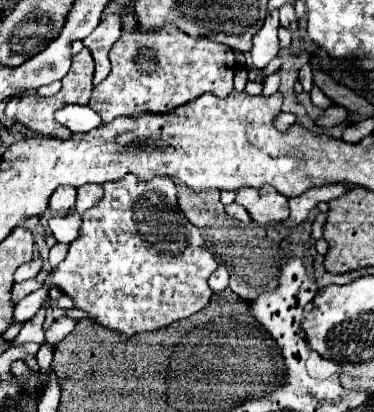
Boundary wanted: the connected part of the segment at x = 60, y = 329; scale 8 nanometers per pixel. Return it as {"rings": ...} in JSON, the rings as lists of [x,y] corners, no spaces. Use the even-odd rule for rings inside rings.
{"rings":[[[61,316],[61,318],[55,320],[53,326],[45,332],[47,342],[49,342],[49,344],[61,342],[61,340],[69,334],[69,330],[73,330],[73,326],[75,326],[75,320],[71,320],[71,318],[67,318],[67,316]]]}

